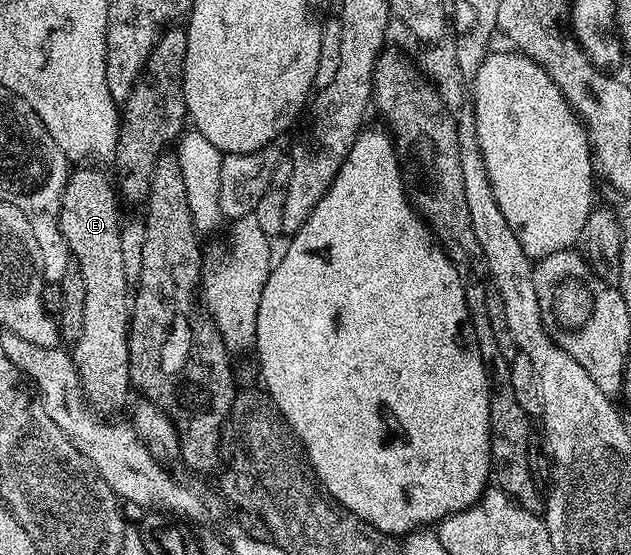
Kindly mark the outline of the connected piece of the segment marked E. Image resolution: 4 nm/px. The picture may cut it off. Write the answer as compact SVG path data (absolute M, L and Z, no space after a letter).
M81 166L78 170L70 171L69 181L65 183L65 189L61 195L61 209L59 210L59 230L63 234L63 238L69 247L70 257L75 258L75 263L79 266L79 270L83 274L83 283L87 286L87 299L83 301L83 334L79 334L79 338L72 345L71 355L73 357L74 366L77 368L79 382L81 383L81 392L84 396L84 402L89 405L96 413L102 417L113 418L118 415L117 412L129 400L129 392L131 393L131 385L129 382L129 322L131 319L131 288L129 292L129 284L131 278L127 274L127 270L123 266L123 242L121 241L121 234L123 231L123 219L121 220L121 212L117 209L117 200L119 201L119 192L115 187L114 181L109 180L93 166Z

